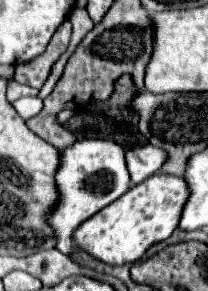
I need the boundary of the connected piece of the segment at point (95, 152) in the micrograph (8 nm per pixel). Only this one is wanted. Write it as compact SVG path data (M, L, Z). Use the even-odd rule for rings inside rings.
M78 140L74 146L60 150L62 162L56 174L56 184L60 188L60 204L50 216L52 228L58 238L58 250L70 256L78 250L72 242L72 232L90 216L100 212L104 206L118 200L132 188L130 172L126 168L124 148L114 140Z

